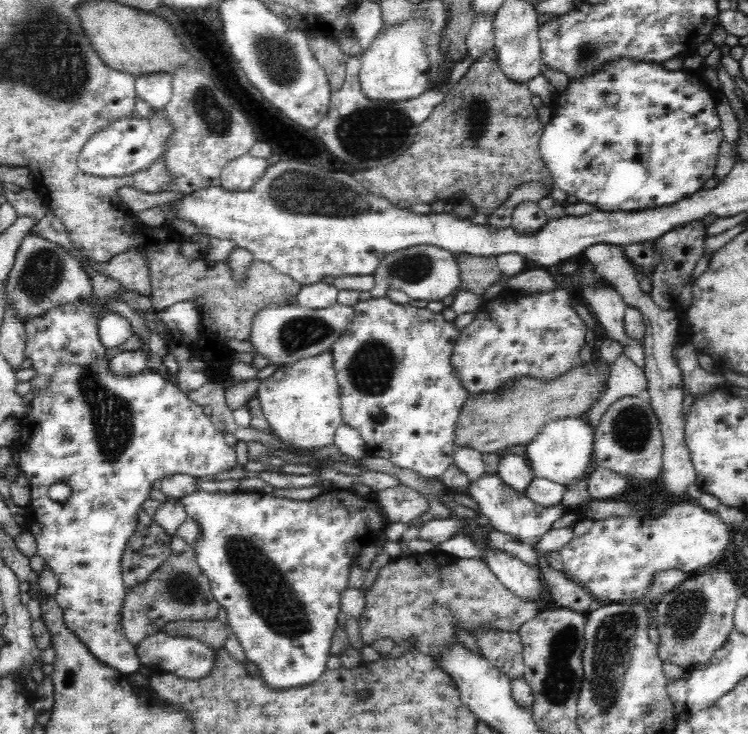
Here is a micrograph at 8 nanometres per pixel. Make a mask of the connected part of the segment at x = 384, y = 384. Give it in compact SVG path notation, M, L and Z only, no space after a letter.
M386 296L380 299L370 298L370 300L366 301L359 300L352 308L355 309L354 320L348 325L348 328L343 334L340 335L340 338L332 344L330 350L331 356L333 357L333 368L336 371L336 378L339 380L342 422L360 433L362 440L366 443L366 454L370 457L388 459L394 463L394 465L400 467L400 469L414 471L426 479L438 480L438 478L446 472L446 469L453 464L456 421L459 419L464 400L468 397L463 385L459 383L458 377L454 375L454 370L450 363L454 344L456 344L456 340L459 339L459 331L454 327L453 322L444 319L441 312L434 313L426 307L412 307L408 303L394 303Z

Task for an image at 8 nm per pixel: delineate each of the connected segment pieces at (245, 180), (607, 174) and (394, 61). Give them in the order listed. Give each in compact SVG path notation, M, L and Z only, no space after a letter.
M249 152L223 166L221 187L226 191L247 191L264 174L268 163L265 158L252 156Z
M615 59L601 67L594 75L584 75L573 79L568 76L568 83L562 92L558 91L554 102L550 104L552 117L546 125L539 140L539 149L546 168L550 171L551 182L555 188L572 194L577 202L588 202L602 212L632 212L654 207L667 207L703 188L704 183L715 176L720 145L724 142L721 120L717 113L715 92L701 79L699 72L686 69L670 70L663 63L634 63L632 59Z
M406 20L400 26L388 27L376 35L368 50L360 55L360 88L364 95L375 101L412 100L428 90L428 57L422 49L424 30L429 24L420 20Z

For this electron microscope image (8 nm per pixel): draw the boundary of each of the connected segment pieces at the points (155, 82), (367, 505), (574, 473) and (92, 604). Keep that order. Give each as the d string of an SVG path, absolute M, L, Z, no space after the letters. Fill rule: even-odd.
M152 72L135 77L135 93L155 110L165 108L171 99L173 75L169 72Z
M332 487L325 489L315 498L310 500L292 500L290 498L274 498L274 496L262 496L256 492L240 492L235 490L232 494L208 494L208 492L190 493L179 500L184 505L187 516L194 518L201 528L201 536L197 538L197 544L194 545L196 551L196 560L203 573L209 578L212 594L224 607L227 612L228 622L231 630L235 633L245 652L246 660L251 660L258 666L259 674L264 682L273 690L290 690L296 687L306 687L318 680L327 669L326 662L332 655L330 644L332 636L336 632L337 616L341 610L341 592L348 588L348 578L350 570L356 562L359 552L368 545L376 544L376 540L384 534L384 530L389 525L388 520L381 510L378 503L378 496L370 494L362 495L352 493L349 489Z
M564 417L546 423L526 445L524 459L533 477L542 477L550 482L570 485L587 472L590 454L593 454L592 432L594 428L580 417Z
M69 302L65 305L54 306L48 312L40 316L33 317L31 321L27 322L25 331L27 334L27 341L25 344L25 356L30 358L32 366L36 368L36 376L31 380L31 390L34 390L34 400L32 400L32 412L30 416L26 416L24 420L20 421L21 431L20 436L15 442L13 449L17 450L20 455L20 468L29 480L30 496L32 500L29 505L25 507L26 526L35 538L37 544L37 554L44 559L48 569L52 571L52 575L58 581L58 588L54 597L56 603L59 604L63 612L64 623L67 624L68 629L72 634L79 637L88 650L98 659L107 664L108 667L116 669L124 675L139 672L141 667L140 659L138 658L136 647L125 635L124 629L121 626L121 608L125 601L125 593L127 587L123 582L123 572L121 567L121 560L124 549L128 541L134 536L138 530L139 518L138 511L142 509L144 502L151 498L153 491L152 485L158 478L175 475L176 473L184 473L188 476L197 476L198 478L206 479L208 477L216 476L220 472L228 472L236 468L236 451L234 446L228 445L224 441L223 433L216 428L216 425L210 421L210 416L206 415L203 408L196 406L196 404L186 398L186 394L182 394L182 390L174 386L161 376L158 371L152 369L145 369L135 377L120 377L118 374L113 373L109 369L109 360L104 358L104 345L100 342L97 328L99 320L102 319L102 312L100 306L96 310L94 302ZM57 482L64 482L70 487L71 494L68 496L66 502L54 502L50 500L50 486Z

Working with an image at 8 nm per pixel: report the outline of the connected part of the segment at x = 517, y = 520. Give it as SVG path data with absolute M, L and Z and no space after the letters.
M487 472L470 483L470 497L476 501L478 512L486 516L494 531L508 533L516 541L534 548L537 542L550 530L552 524L562 518L565 507L558 505L544 508L521 496L515 489L510 488L498 475L488 475Z

